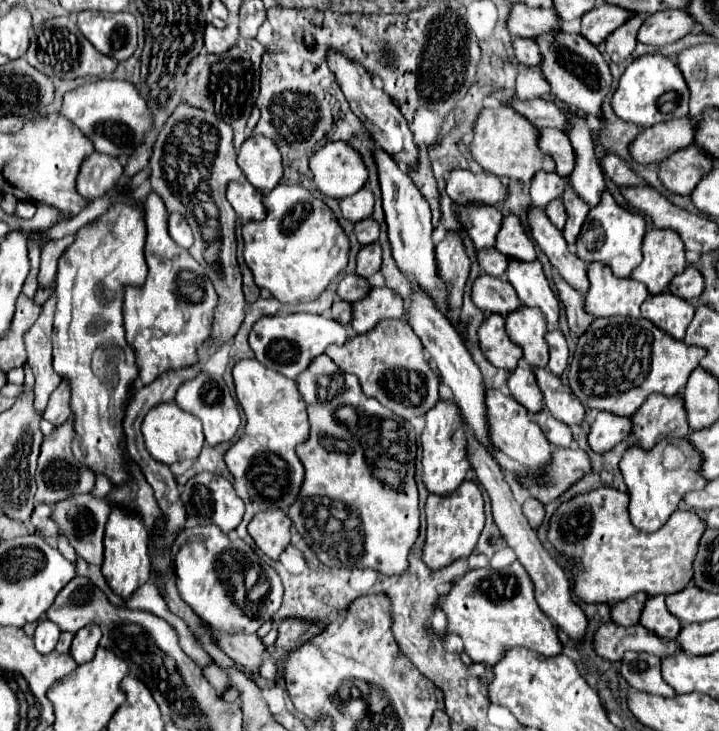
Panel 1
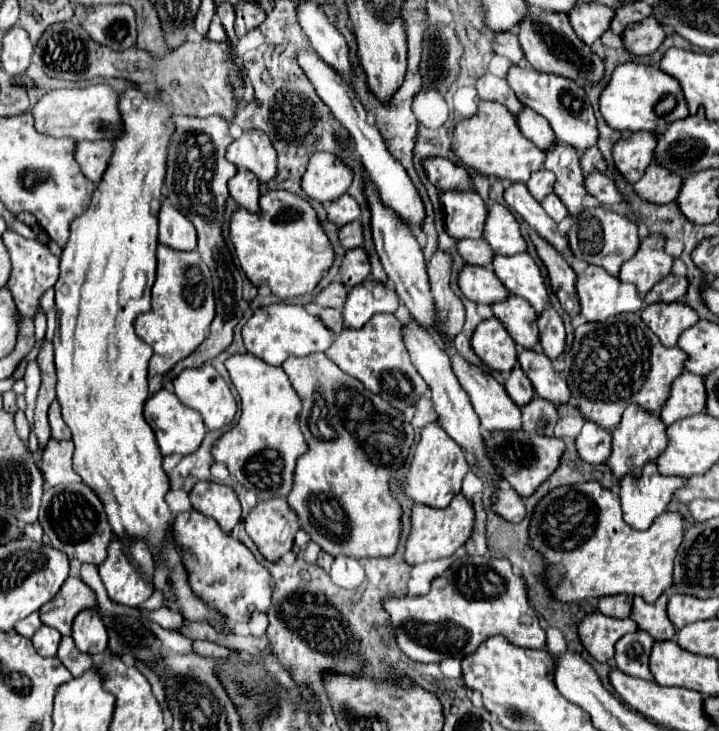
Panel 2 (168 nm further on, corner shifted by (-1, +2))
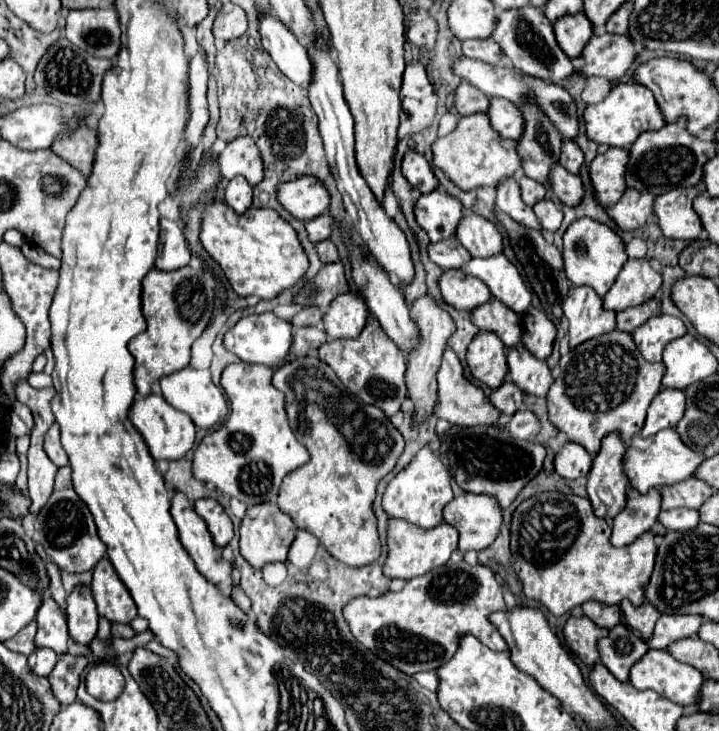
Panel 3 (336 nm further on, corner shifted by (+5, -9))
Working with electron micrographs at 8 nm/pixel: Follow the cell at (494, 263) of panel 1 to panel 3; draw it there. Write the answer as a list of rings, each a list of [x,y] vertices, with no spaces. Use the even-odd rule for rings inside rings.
[[[456,237],[444,239],[440,243],[432,243],[428,253],[430,253],[430,259],[442,269],[460,269],[464,263],[472,259],[472,255],[462,245],[458,245]]]

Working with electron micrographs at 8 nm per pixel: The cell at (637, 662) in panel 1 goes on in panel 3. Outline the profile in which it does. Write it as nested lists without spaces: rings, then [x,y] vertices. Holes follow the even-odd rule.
[[[616,625],[614,629],[610,629],[610,635],[600,641],[598,649],[600,649],[600,661],[608,667],[608,671],[622,683],[628,683],[632,665],[650,647],[642,639],[636,639],[636,635],[628,631],[628,627]]]

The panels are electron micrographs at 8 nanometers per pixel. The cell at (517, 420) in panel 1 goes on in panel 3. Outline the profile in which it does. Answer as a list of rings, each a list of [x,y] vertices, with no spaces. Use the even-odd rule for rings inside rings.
[[[450,347],[444,351],[444,359],[442,359],[436,379],[438,379],[438,401],[440,401],[436,415],[440,419],[450,421],[454,427],[502,427],[500,423],[502,413],[486,399],[484,391],[478,385],[470,383],[464,377],[462,363]]]

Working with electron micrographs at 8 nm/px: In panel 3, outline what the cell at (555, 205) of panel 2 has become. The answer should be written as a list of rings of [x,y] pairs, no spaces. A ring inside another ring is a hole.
[[[542,199],[540,203],[536,203],[534,213],[546,231],[556,231],[562,223],[562,211],[550,199]]]

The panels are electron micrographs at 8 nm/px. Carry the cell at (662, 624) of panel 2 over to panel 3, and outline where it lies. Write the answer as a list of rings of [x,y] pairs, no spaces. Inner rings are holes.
[[[624,599],[624,603],[620,607],[622,607],[624,623],[628,623],[628,627],[632,629],[632,633],[636,637],[640,637],[642,641],[648,643],[654,633],[654,623],[660,617],[656,607],[652,607],[652,603],[648,603],[648,601],[644,601],[640,607],[634,607],[632,603],[628,603],[628,599]]]

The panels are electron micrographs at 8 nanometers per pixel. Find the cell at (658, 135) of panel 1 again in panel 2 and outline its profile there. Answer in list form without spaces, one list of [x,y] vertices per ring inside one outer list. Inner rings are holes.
[[[630,132],[624,134],[612,148],[612,158],[616,170],[626,182],[638,182],[650,162],[654,160],[656,132]]]

